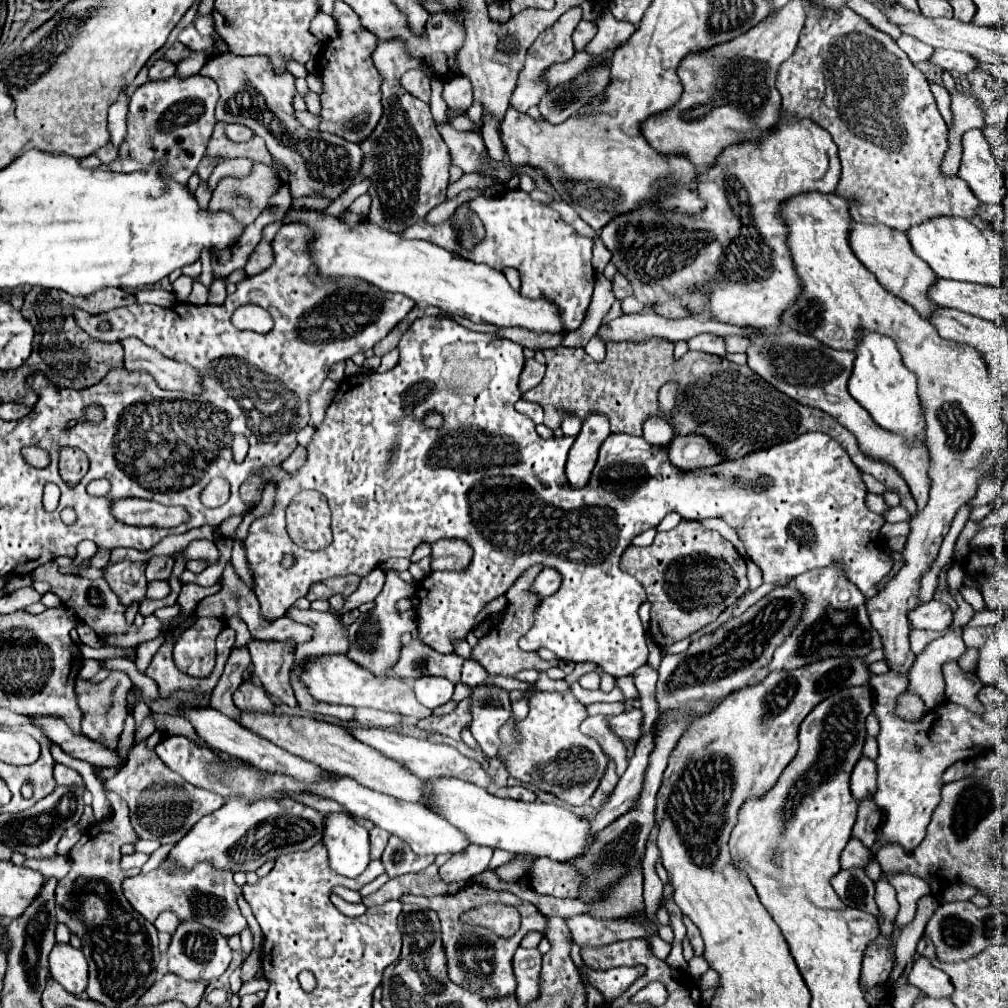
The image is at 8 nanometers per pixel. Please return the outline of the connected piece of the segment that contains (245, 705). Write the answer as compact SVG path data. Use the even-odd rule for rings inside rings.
M243 682L235 694L233 694L233 702L239 710L243 712L267 712L271 714L275 710L273 700L267 696L267 692L261 692L259 686L255 686L253 682Z

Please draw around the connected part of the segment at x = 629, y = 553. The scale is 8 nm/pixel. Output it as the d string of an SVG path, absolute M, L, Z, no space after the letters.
M681 520L679 526L675 526L669 532L659 532L655 536L655 542L647 548L639 546L629 546L623 556L621 556L621 570L635 576L641 586L647 592L647 598L651 602L651 636L653 638L663 638L657 640L657 646L663 650L677 640L683 640L703 626L715 622L721 612L725 612L731 604L735 604L747 590L749 590L749 580L747 580L747 566L745 560L739 556L735 546L725 540L719 532L707 530L701 526L701 522L691 522L691 520Z

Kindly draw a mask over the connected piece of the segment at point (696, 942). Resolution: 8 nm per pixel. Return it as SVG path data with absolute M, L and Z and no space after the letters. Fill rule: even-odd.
M683 915L683 922L687 928L686 937L689 939L694 949L695 955L702 955L704 950L704 943L700 943L703 942L703 940L698 928L685 915Z

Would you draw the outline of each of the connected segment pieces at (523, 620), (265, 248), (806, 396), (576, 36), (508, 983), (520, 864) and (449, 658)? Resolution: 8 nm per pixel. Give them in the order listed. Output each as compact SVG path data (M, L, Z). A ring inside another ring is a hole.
M529 568L529 572L525 572L525 576L521 576L521 580L517 580L517 584L513 584L513 588L505 594L509 600L509 606L505 610L505 616L501 620L501 624L497 624L495 628L491 628L491 632L479 640L479 644L473 648L473 658L487 668L489 674L495 676L515 676L521 670L529 670L529 668L537 668L537 670L549 670L554 666L558 666L557 661L546 661L540 658L537 652L525 652L517 646L517 640L523 636L523 630L531 628L533 622L533 612L537 608L537 604L541 602L535 594L529 592L535 576L541 572L541 568Z
M277 222L265 226L261 242L257 244L257 248L255 248L245 265L244 270L247 276L253 276L253 274L257 274L257 272L263 272L263 270L267 270L267 268L273 264L273 258L275 258L275 256L273 256L271 244L273 244L273 238L275 238L275 234L277 234L279 228L281 228L281 224L277 224Z
M751 328L749 348L747 348L747 366L757 372L761 378L769 380L777 390L785 392L793 400L797 398L801 404L819 408L827 412L829 416L837 418L841 426L845 426L855 438L859 448L869 454L871 458L889 460L897 472L905 478L909 484L909 490L917 502L917 510L923 510L929 500L929 476L927 466L929 458L925 452L925 444L919 442L917 446L909 448L907 444L901 444L897 436L889 436L883 428L877 428L873 420L869 420L869 412L865 412L847 392L847 380L853 370L855 352L845 350L833 350L825 344L821 344L817 338L799 334L795 330L771 330L771 328Z
M579 22L575 32L573 32L573 46L577 52L583 52L585 46L593 40L597 34L597 24L595 22Z
M471 884L465 890L451 894L451 896L433 896L433 898L423 898L423 896L401 896L401 902L415 902L421 904L425 908L431 908L439 914L441 918L441 928L443 928L443 946L445 946L445 954L447 954L447 966L449 966L449 978L455 984L461 984L463 988L469 988L471 992L481 992L483 996L505 996L505 994L513 994L515 992L515 976L511 970L511 960L515 950L519 948L521 936L525 936L527 932L535 930L541 936L545 936L547 932L547 918L531 904L531 902L523 902L517 896L509 894L509 892L495 892L495 890L487 890L485 886L479 884ZM481 902L509 902L513 904L521 916L523 916L523 924L521 930L505 940L499 938L497 934L491 934L485 928L479 926L465 926L459 922L459 916L463 912L467 912L469 908L479 906Z
M519 856L517 860L507 862L507 864L503 864L503 866L499 866L495 872L501 876L501 880L515 882L517 878L527 876L527 874L531 872L531 866L533 866L533 860L525 860L523 856Z
M413 638L409 644L401 646L401 654L397 664L393 666L393 674L399 678L421 678L421 676L443 676L453 684L461 678L461 664L465 660L457 654L441 654Z

